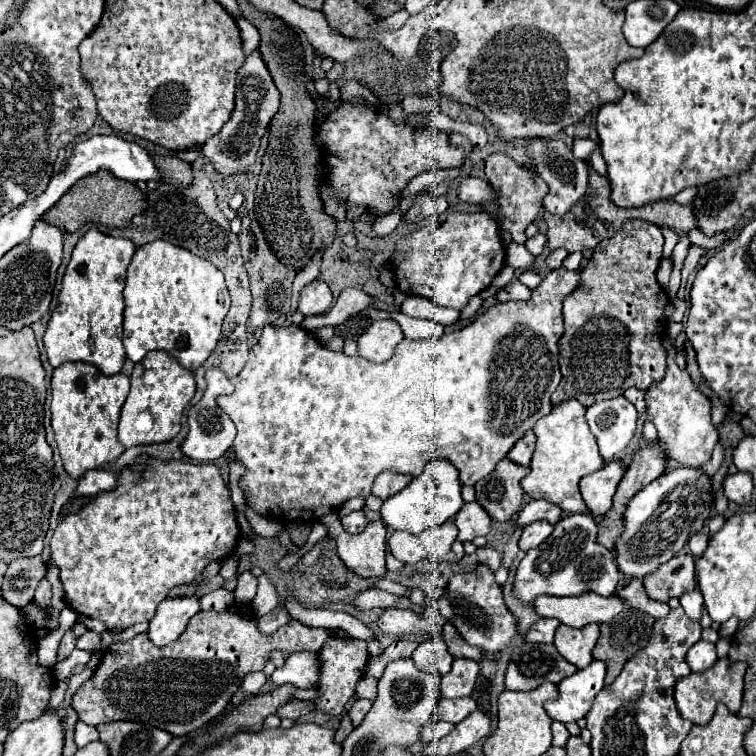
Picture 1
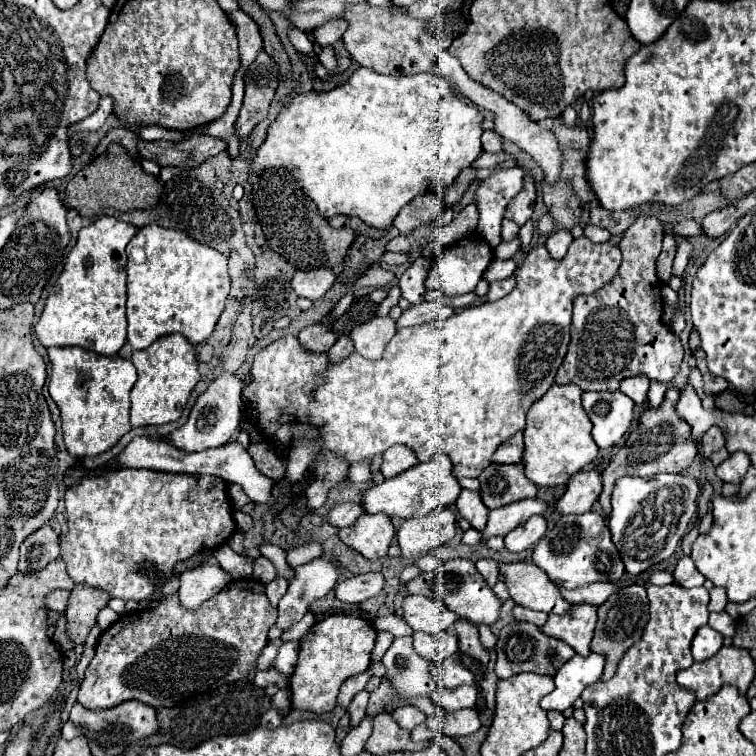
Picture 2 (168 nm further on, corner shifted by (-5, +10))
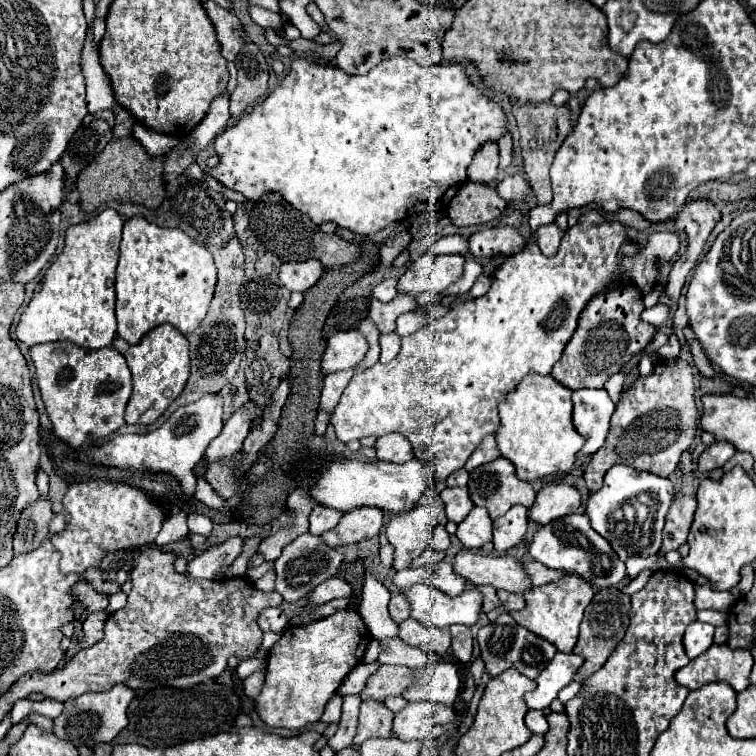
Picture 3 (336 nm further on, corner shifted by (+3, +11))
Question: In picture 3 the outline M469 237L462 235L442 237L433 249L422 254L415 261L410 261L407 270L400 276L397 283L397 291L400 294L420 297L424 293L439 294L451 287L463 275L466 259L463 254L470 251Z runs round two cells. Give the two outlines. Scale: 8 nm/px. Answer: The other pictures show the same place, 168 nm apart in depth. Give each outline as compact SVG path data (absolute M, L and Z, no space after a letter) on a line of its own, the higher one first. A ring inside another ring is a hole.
M462 235L442 237L434 246L433 251L436 254L460 254L463 255L470 251L468 245L469 237Z
M433 249L422 254L415 261L410 261L407 270L400 276L397 283L397 291L400 294L420 297L424 293L439 294L451 287L463 275L466 259L460 254L436 254Z

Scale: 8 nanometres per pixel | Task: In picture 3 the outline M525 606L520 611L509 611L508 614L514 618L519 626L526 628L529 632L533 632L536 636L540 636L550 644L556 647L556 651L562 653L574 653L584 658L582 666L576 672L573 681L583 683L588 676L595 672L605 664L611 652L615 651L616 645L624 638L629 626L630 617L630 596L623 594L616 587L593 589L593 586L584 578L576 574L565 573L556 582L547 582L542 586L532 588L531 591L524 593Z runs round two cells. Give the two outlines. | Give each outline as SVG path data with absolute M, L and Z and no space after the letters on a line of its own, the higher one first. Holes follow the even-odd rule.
M565 573L556 582L547 582L542 586L532 588L524 593L525 606L520 611L509 611L519 626L540 636L556 647L556 651L572 653L578 641L579 626L584 617L584 611L594 599L595 589L584 578L576 574Z
M616 587L601 588L595 591L595 596L589 606L584 611L582 623L579 626L578 641L572 653L580 655L584 658L582 666L576 672L573 681L583 683L588 679L588 676L595 674L595 672L605 664L611 652L615 651L616 645L624 638L629 626L630 617L630 596L623 594L620 589Z

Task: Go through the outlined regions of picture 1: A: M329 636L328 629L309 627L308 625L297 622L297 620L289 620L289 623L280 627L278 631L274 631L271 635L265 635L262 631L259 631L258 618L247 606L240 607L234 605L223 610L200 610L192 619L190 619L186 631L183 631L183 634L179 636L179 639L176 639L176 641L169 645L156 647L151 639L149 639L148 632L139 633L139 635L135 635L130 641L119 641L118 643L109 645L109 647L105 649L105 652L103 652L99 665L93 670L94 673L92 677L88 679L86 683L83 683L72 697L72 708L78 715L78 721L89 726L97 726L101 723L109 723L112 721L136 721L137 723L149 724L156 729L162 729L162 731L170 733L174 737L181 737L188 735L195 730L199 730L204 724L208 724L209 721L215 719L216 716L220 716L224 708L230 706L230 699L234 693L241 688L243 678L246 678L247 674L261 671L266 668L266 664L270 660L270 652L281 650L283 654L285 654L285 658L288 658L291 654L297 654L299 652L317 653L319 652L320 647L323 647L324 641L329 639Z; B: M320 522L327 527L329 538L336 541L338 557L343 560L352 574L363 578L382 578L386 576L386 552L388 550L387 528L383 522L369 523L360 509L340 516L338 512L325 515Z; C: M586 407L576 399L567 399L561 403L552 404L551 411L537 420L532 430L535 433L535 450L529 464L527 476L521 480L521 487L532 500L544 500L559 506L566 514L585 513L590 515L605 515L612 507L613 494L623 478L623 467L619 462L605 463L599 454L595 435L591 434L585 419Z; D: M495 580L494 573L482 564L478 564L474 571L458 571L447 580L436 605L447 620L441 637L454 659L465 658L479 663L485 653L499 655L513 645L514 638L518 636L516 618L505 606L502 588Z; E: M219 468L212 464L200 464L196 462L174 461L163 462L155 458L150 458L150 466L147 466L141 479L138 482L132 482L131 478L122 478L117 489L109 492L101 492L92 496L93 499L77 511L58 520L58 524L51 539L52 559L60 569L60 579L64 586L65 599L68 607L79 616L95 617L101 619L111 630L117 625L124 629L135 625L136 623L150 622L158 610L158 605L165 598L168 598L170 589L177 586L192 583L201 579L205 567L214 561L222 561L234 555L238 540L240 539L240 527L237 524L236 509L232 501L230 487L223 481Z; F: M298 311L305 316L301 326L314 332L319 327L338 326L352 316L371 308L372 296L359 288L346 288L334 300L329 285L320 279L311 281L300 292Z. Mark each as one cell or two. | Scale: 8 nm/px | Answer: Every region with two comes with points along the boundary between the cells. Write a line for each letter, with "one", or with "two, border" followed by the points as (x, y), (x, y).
A: one
B: two, border (340, 516), (339, 525), (350, 533), (358, 533), (366, 525), (367, 521)
C: two, border (605, 463), (600, 468), (585, 475), (578, 482), (582, 501), (588, 511)
D: two, border (447, 622), (449, 621), (469, 643), (475, 644), (484, 653)
E: one
F: two, border (334, 300), (324, 313), (305, 316)

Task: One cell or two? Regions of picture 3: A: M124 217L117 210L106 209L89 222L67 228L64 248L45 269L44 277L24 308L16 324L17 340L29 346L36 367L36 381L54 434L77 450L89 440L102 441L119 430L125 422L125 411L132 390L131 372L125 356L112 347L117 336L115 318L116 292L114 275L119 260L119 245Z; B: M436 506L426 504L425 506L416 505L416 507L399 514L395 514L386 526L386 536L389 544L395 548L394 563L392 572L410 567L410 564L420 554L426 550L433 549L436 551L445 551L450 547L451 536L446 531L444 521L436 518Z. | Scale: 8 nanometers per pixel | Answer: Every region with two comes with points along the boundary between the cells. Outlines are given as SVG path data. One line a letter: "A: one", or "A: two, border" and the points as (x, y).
A: two, border (111, 345), (92, 349), (84, 348), (68, 340), (57, 340), (38, 343), (30, 347)
B: two, border (439, 521), (432, 531), (429, 547)

